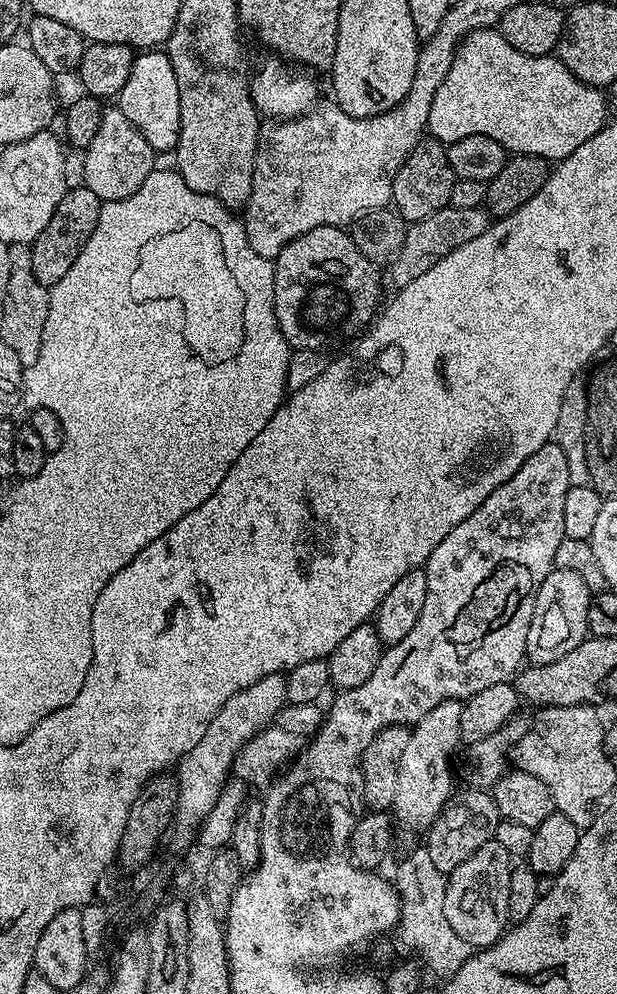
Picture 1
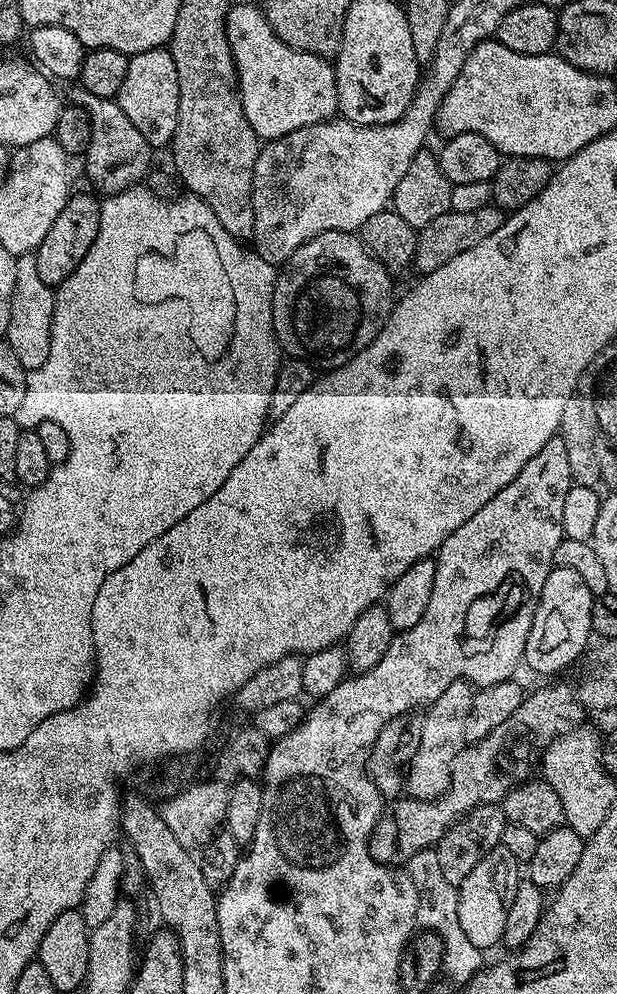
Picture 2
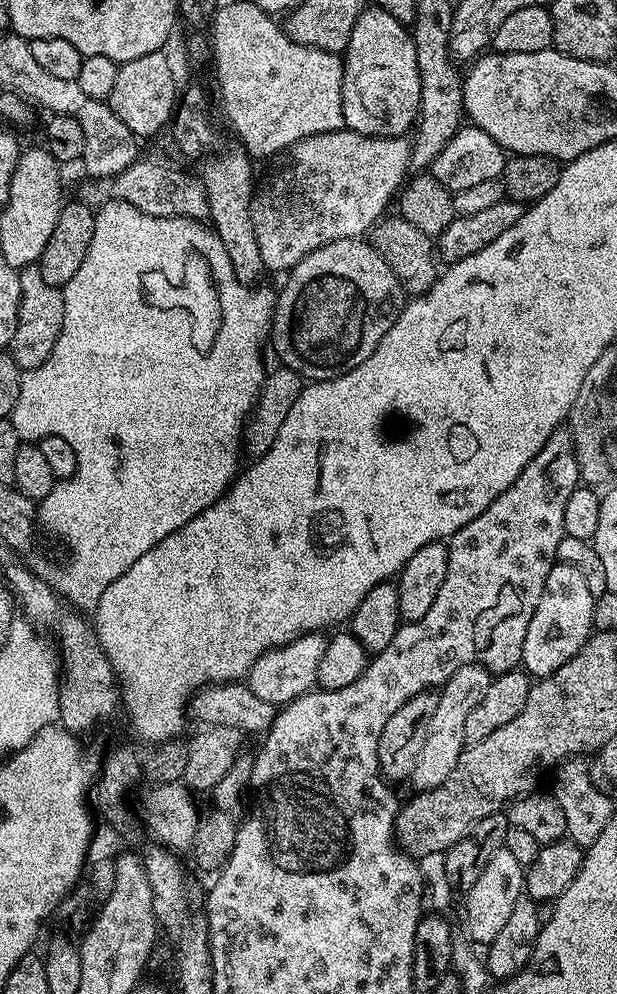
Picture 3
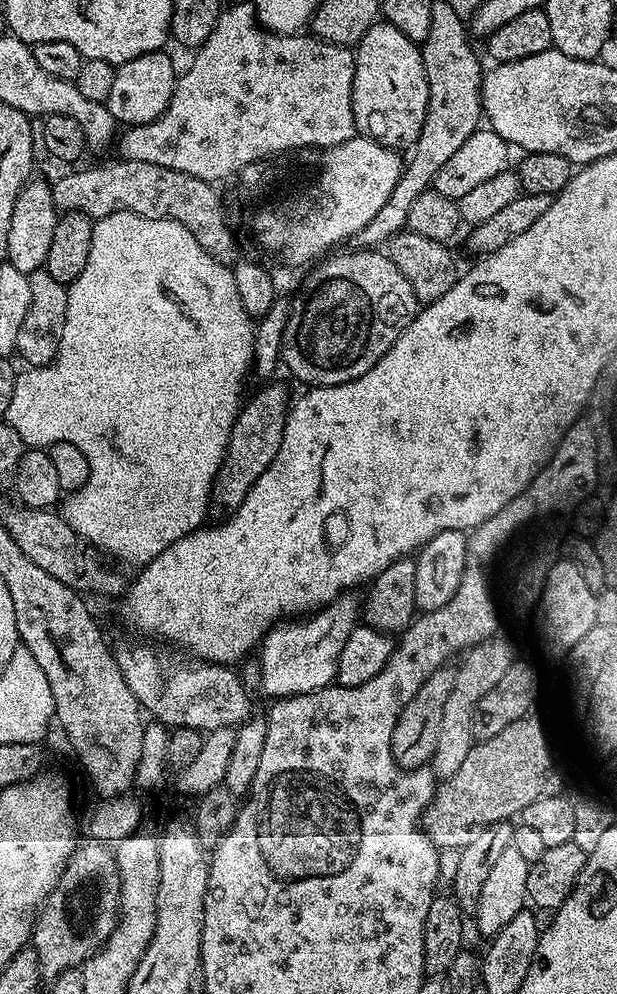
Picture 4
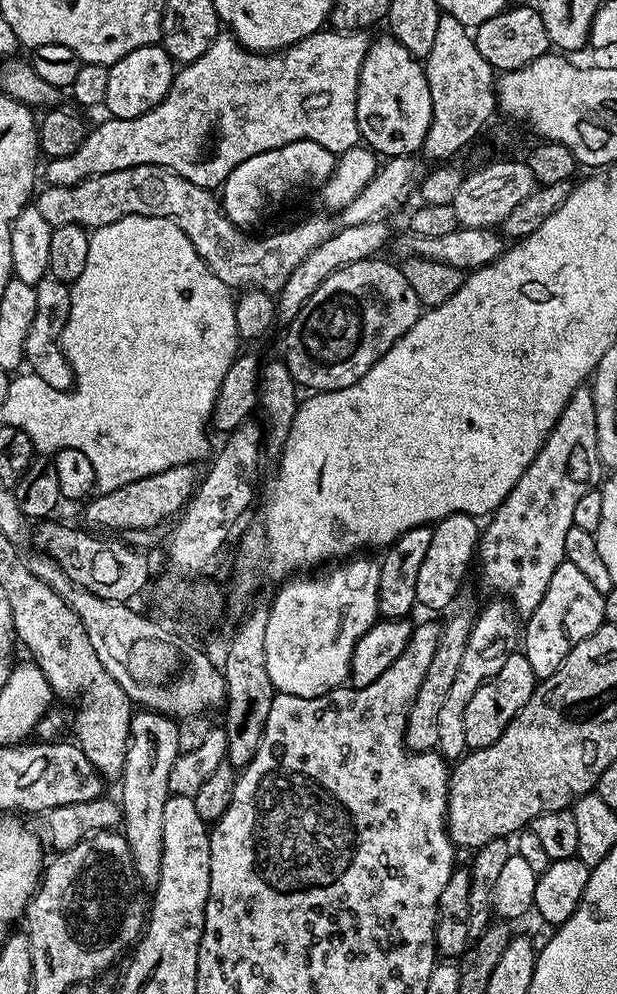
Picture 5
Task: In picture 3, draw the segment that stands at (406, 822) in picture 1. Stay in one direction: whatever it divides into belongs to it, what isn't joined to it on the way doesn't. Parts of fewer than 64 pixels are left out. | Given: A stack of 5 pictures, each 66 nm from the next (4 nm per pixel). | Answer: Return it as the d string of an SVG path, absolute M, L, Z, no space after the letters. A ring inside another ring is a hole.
M467 664L458 670L439 689L438 707L434 718L430 722L430 730L426 734L426 746L422 746L422 754L418 754L418 766L414 766L410 777L413 789L427 790L438 787L446 778L450 778L450 770L458 762L458 758L464 753L464 727L466 726L466 714L478 706L482 694L490 686L494 678L493 673L482 664Z

